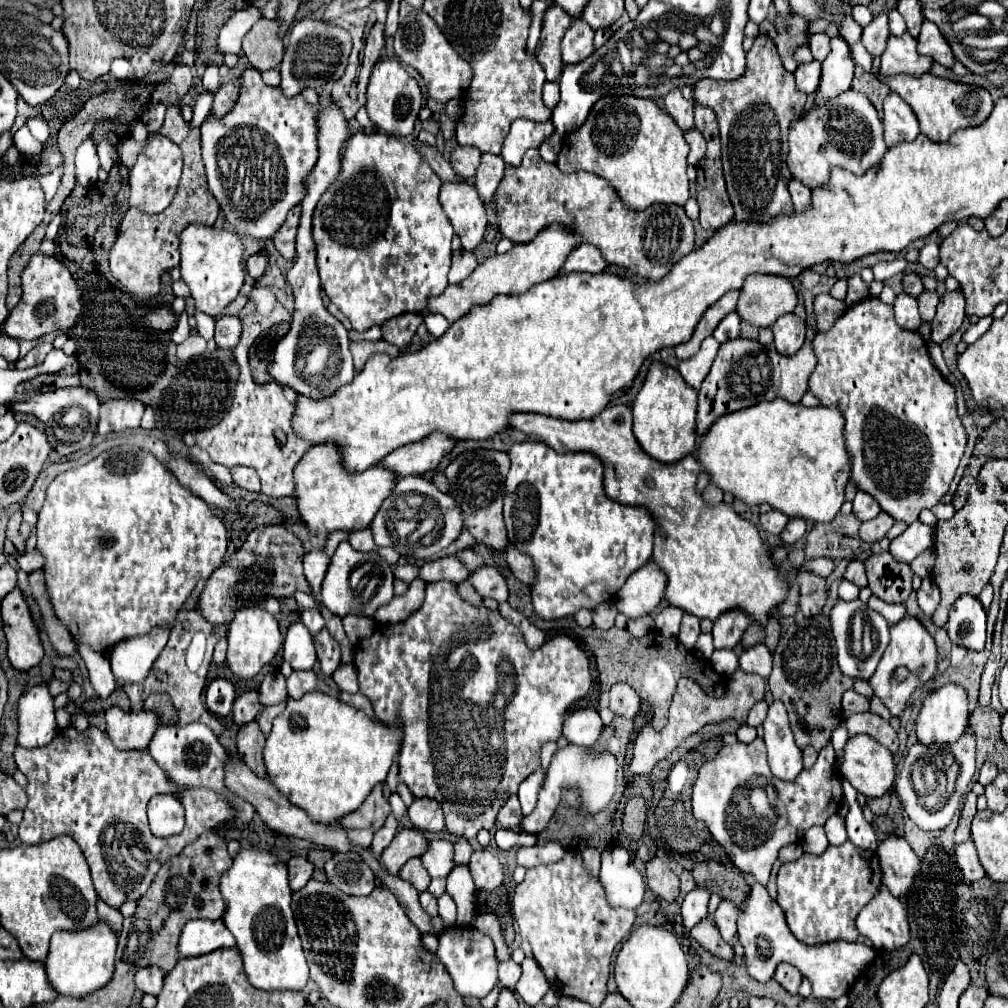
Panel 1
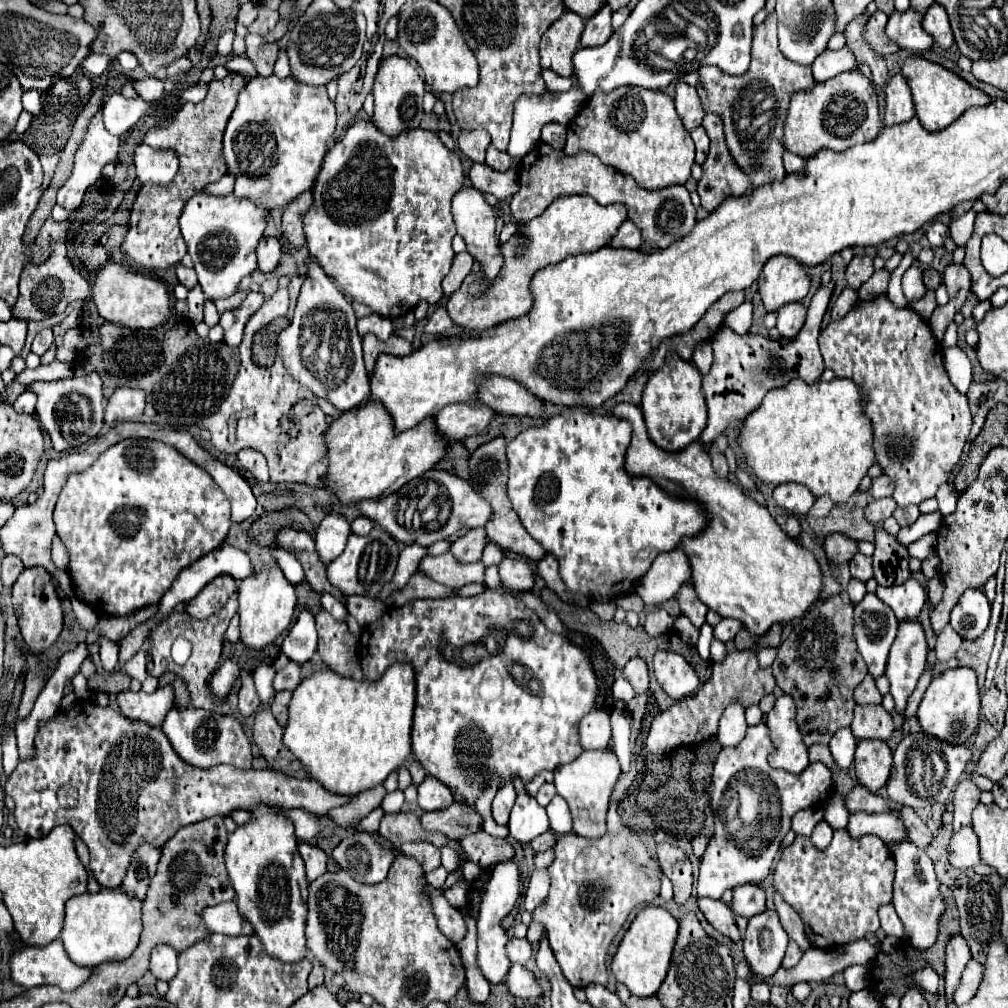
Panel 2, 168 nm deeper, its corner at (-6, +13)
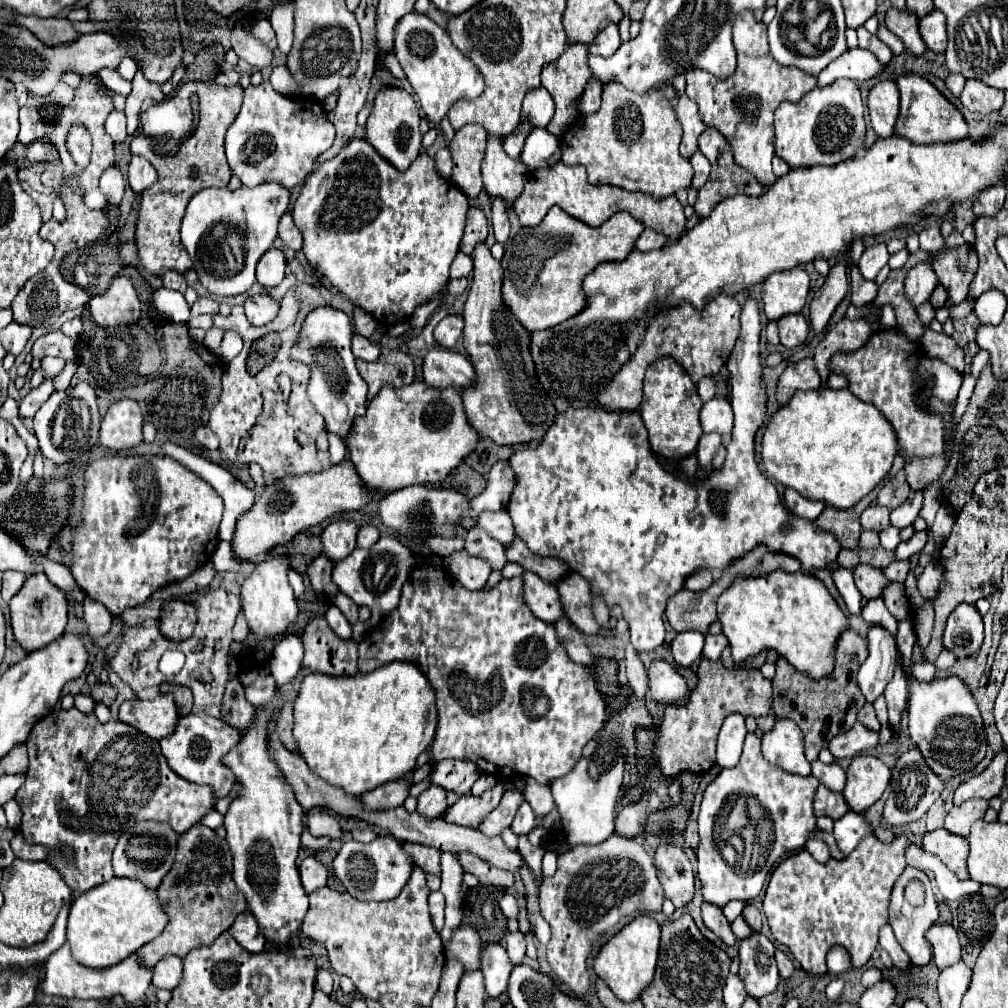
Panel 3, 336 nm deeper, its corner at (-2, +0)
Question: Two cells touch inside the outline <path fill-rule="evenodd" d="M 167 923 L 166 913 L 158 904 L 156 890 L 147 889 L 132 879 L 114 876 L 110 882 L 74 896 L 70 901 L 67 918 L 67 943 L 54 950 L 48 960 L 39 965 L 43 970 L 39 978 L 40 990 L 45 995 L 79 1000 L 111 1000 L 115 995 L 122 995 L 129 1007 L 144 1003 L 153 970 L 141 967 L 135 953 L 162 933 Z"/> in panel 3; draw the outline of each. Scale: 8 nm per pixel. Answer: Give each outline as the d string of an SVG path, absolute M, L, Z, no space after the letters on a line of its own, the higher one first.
M114 876L110 882L78 894L70 901L67 944L71 958L79 966L102 970L130 958L162 933L167 923L166 913L158 904L156 890L147 889L138 881Z
M67 943L54 950L45 963L39 965L43 972L39 978L39 988L45 995L58 998L75 998L79 1000L97 999L111 1000L115 995L122 995L129 1007L144 1003L145 994L150 987L153 970L139 965L139 958L133 954L113 967L102 970L91 970L89 967L79 966L71 958L71 949Z

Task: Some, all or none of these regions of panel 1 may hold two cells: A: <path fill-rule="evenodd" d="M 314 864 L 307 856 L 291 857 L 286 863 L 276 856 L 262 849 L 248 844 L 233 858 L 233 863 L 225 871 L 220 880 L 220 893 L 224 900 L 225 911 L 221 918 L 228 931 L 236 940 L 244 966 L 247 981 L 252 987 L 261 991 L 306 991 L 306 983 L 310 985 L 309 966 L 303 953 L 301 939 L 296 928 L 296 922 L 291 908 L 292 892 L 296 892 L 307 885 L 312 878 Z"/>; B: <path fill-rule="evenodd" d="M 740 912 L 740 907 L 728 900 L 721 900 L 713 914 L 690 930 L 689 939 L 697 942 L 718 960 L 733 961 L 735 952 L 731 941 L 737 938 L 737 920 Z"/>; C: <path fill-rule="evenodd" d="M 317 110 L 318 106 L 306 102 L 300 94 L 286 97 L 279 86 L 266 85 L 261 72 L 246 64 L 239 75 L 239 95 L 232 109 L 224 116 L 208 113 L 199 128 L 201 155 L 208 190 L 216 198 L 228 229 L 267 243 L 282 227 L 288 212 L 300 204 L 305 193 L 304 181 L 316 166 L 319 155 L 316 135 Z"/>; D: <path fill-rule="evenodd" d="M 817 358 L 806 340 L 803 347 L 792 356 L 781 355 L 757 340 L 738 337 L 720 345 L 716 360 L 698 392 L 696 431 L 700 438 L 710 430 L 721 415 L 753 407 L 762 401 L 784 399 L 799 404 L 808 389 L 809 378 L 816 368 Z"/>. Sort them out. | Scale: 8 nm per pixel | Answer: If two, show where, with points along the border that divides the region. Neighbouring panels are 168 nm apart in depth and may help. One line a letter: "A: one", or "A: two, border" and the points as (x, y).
A: two, border (286, 863), (288, 884), (293, 891)
B: two, border (710, 915), (719, 934), (726, 941), (730, 942)
C: one
D: one

